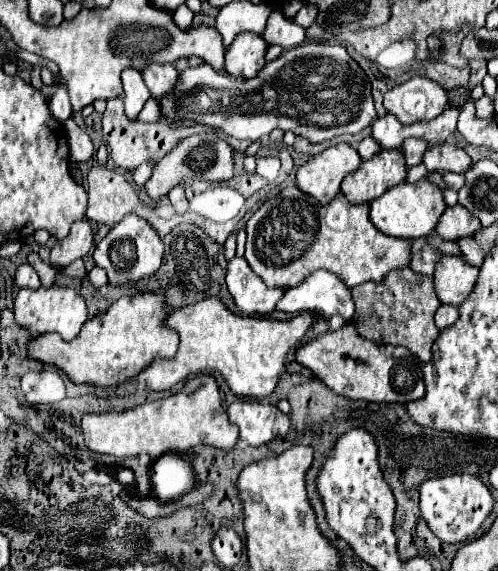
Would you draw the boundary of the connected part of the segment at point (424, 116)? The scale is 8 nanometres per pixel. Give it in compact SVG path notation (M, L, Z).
M412 77L384 95L386 111L396 115L404 125L432 121L446 109L446 105L446 91L424 77Z

